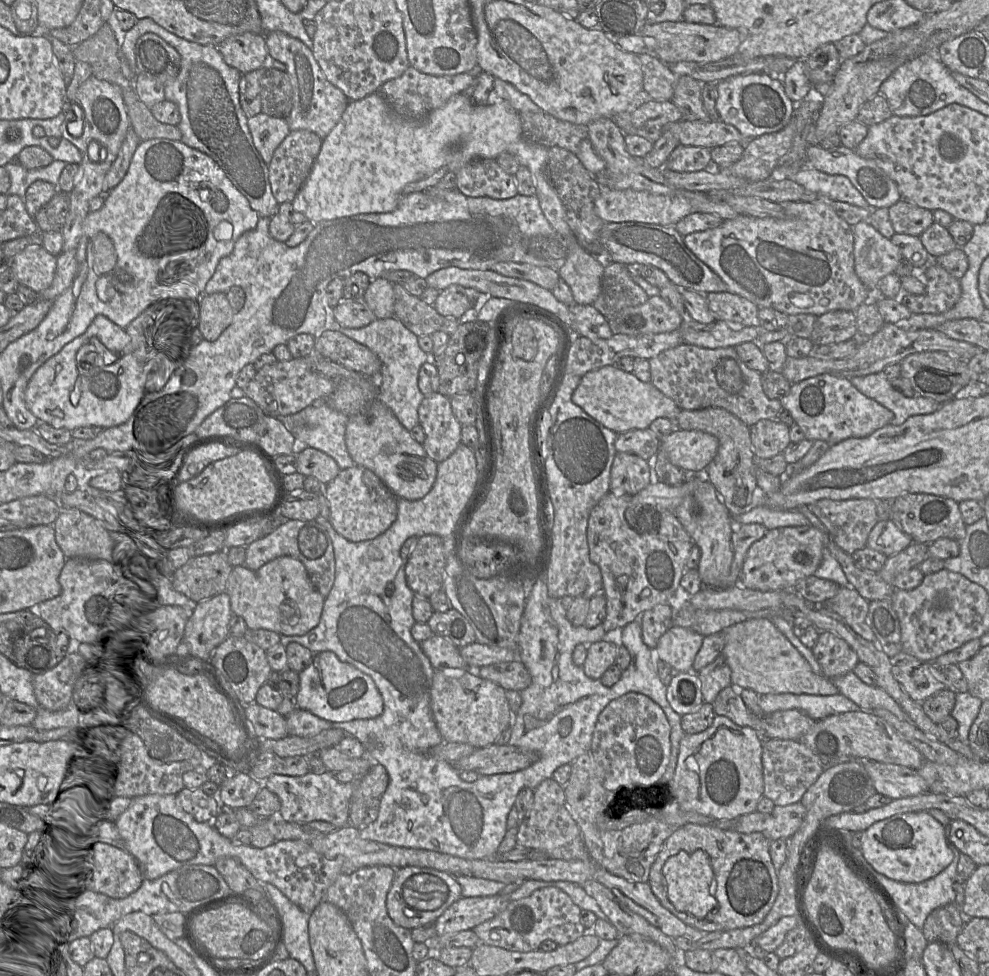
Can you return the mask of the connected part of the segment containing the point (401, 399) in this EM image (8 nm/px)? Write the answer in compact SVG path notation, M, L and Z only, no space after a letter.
M330 314L330 325L324 329L342 332L347 337L366 346L381 361L378 399L397 417L409 432L419 424L418 408L425 397L418 386L420 367L431 359L418 344L418 336L411 332L399 319L390 317L376 319L369 325L354 329L340 327Z

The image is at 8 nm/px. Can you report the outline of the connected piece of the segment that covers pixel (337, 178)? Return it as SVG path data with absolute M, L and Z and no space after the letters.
M379 93L350 101L339 122L323 139L321 150L312 169L291 203L295 212L303 213L312 223L358 214L392 212L397 208L402 190L408 183L441 168L447 168L456 173L474 159L496 159L505 152L515 156L520 165L529 169L540 207L558 239L566 248L566 257L558 268L558 273L570 287L574 302L592 305L601 292L605 263L579 244L566 221L561 199L547 175L548 148L527 140L523 135L519 113L509 102L495 96L490 103L479 105L468 96L459 93L452 96L443 106L431 111L422 120L407 120L398 116Z

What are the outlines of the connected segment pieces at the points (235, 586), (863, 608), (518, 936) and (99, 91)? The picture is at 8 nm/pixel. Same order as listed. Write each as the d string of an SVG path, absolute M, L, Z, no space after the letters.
M280 556L257 570L242 565L232 568L226 591L232 613L242 617L248 629L266 629L286 636L302 636L315 628L325 598L312 584L303 563L291 556Z
M840 588L837 594L824 604L840 615L859 636L867 641L876 642L875 635L867 624L869 601L854 588Z
M550 886L535 890L528 897L510 901L504 910L472 930L480 943L486 945L509 951L536 951L545 940L554 941L558 946L562 946L581 937L587 930L580 920L580 911L564 891Z
M92 75L78 88L75 94L75 104L83 111L83 132L80 136L75 137L68 131L69 122L79 115L79 111L75 113L71 105L62 123L63 137L79 149L81 160L82 157L87 156L88 144L92 140L102 143L107 148L107 158L105 161L113 163L130 128L130 122L120 90L113 84Z

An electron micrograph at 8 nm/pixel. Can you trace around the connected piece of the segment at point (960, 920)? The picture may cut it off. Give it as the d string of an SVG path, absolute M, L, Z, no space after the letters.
M955 903L933 910L927 917L922 932L926 940L947 945L956 943L957 936L966 923L966 918Z

